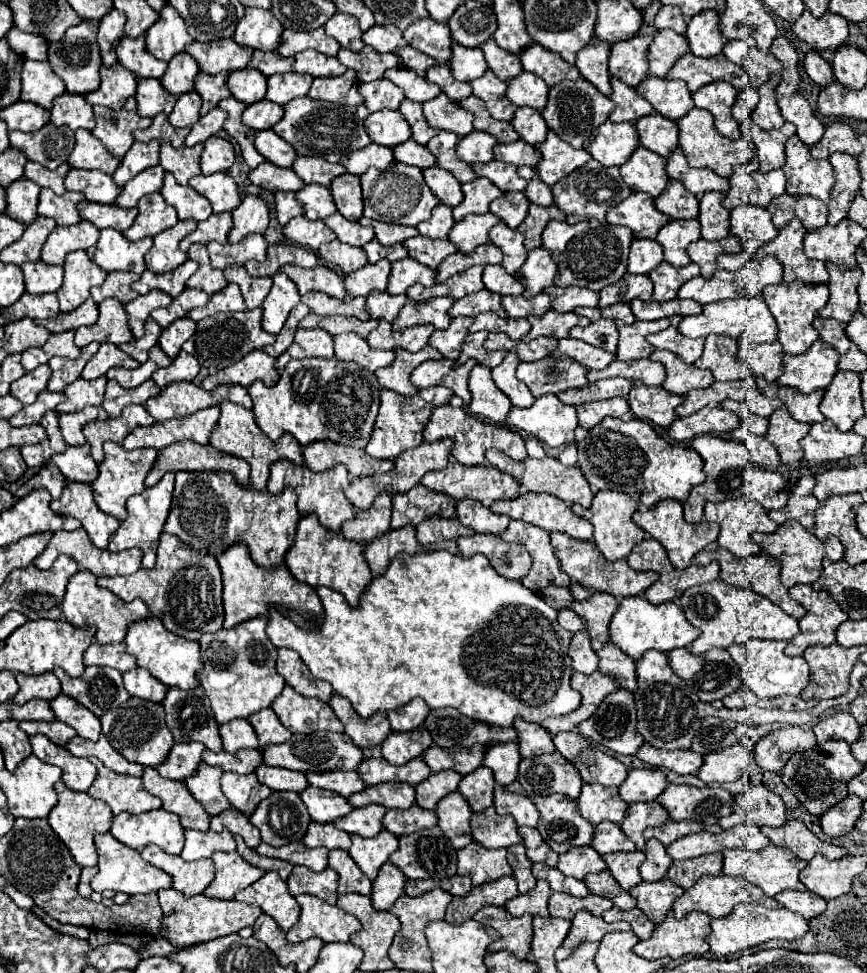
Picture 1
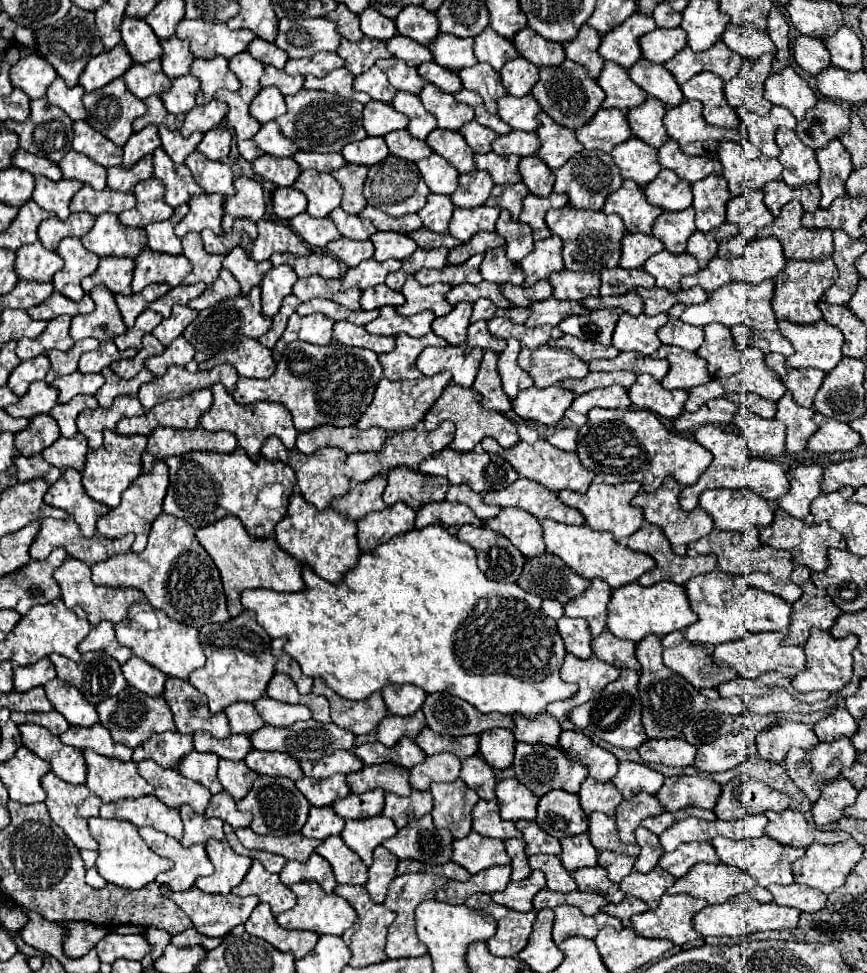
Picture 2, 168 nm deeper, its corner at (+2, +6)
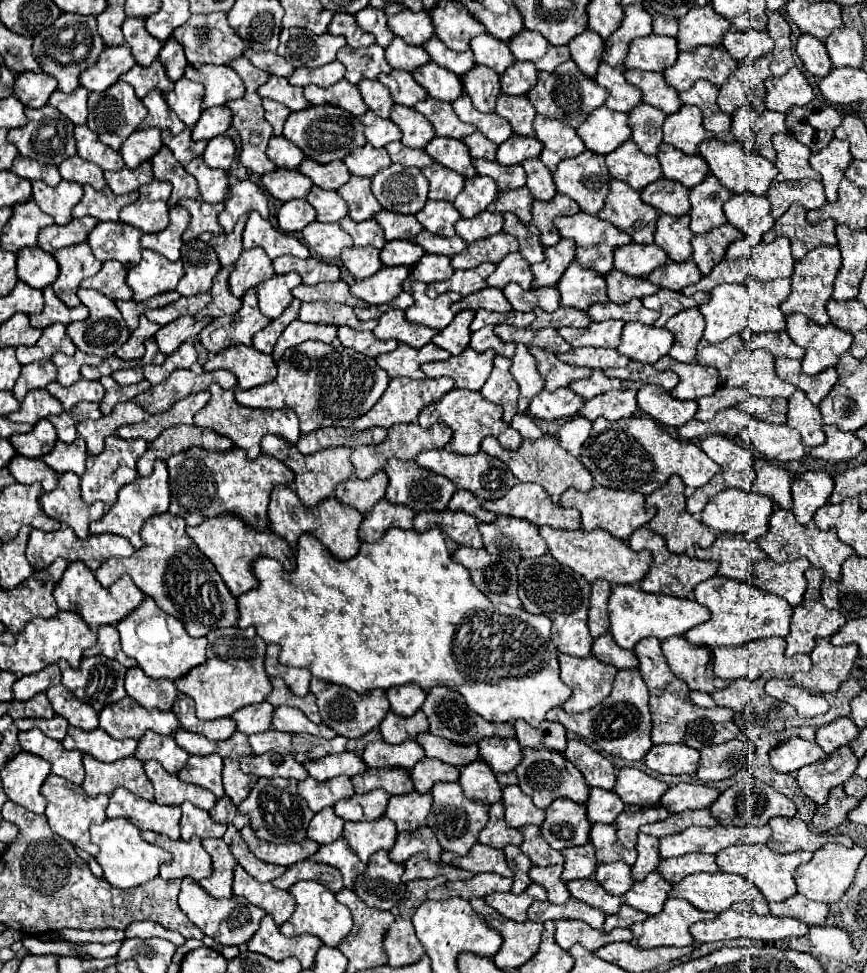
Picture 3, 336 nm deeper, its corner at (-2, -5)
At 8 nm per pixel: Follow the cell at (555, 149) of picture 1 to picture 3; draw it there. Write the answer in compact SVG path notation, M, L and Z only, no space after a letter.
M536 115L534 131L536 131L538 141L542 141L542 145L544 145L540 161L552 173L556 171L556 167L562 159L576 157L586 149L582 139L578 137L578 133L572 127L564 125L562 121L552 121L542 115Z

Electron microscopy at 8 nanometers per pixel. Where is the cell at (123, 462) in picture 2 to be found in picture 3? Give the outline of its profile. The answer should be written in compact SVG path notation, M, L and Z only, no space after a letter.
M110 435L106 439L106 447L100 455L96 457L88 457L86 461L86 473L80 479L80 487L82 487L82 499L86 503L96 503L102 501L106 505L114 505L118 491L132 483L132 479L138 477L136 471L136 461L140 459L140 455L148 449L148 443L144 439L120 439L118 435Z

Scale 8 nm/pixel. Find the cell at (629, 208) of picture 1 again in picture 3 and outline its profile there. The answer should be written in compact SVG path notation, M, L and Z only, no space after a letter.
M612 181L608 201L598 217L628 233L634 243L654 243L658 211L646 205L640 193L624 181Z

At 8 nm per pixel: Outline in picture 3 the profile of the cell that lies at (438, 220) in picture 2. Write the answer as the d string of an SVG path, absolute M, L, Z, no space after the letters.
M428 201L420 213L416 213L416 219L422 223L424 229L428 229L434 235L440 237L452 237L454 235L454 223L460 219L460 213L454 209L450 201Z

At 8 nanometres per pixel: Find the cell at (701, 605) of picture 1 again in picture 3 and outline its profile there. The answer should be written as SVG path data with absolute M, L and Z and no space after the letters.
M712 577L704 583L698 583L694 589L694 599L708 607L712 617L704 625L698 625L696 629L690 629L684 637L692 645L700 647L738 647L754 639L764 637L788 637L790 633L790 617L792 607L778 595L772 595L768 591L760 591L754 585L726 579L726 577Z

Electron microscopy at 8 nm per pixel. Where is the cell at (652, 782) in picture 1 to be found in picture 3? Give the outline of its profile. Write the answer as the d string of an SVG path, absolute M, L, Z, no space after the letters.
M620 769L614 791L620 795L620 799L628 805L638 807L652 807L660 801L664 791L668 789L666 783L660 779L654 779L638 769Z

